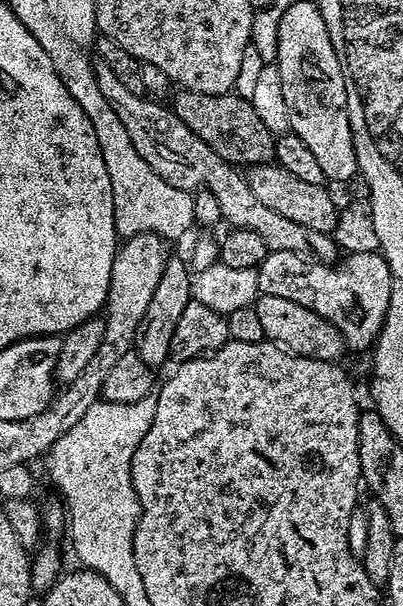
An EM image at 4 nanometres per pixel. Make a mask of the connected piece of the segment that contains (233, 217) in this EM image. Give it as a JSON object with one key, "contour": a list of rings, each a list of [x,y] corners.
{"contour":[[[101,61],[95,62],[93,69],[96,85],[100,85],[100,93],[104,93],[104,101],[108,101],[108,105],[112,105],[112,113],[120,117],[120,125],[124,125],[136,153],[144,157],[144,161],[161,179],[179,187],[181,191],[210,191],[218,202],[221,218],[227,219],[231,228],[247,227],[259,234],[267,252],[301,251],[303,255],[320,259],[323,263],[332,263],[339,258],[340,248],[333,234],[296,225],[296,221],[288,221],[288,217],[276,213],[276,209],[268,209],[268,205],[264,205],[264,201],[252,193],[249,182],[241,175],[243,172],[222,160],[180,121],[180,117],[165,102],[145,94],[132,93],[132,89],[128,89],[122,79],[116,77],[116,73],[112,73],[112,69]]]}

